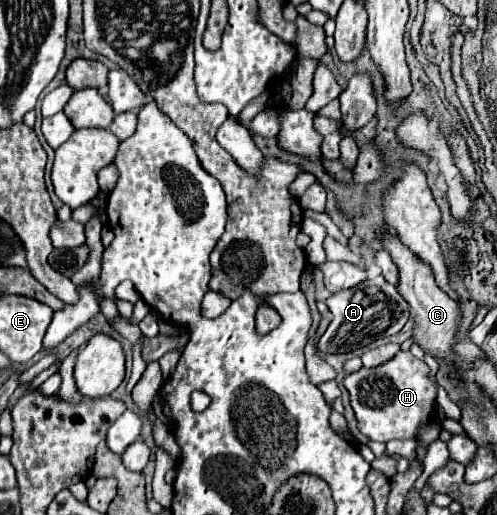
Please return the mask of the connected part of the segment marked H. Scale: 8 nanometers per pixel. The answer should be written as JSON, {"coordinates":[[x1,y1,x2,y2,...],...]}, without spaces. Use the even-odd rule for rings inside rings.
{"coordinates":[[399,351,387,363,359,371,345,377,343,385,351,393,351,407,359,421,359,431,371,441,391,441,391,439,413,439,421,425,427,425,431,417,435,419,435,397,437,381,423,359,413,357,409,351]]}

